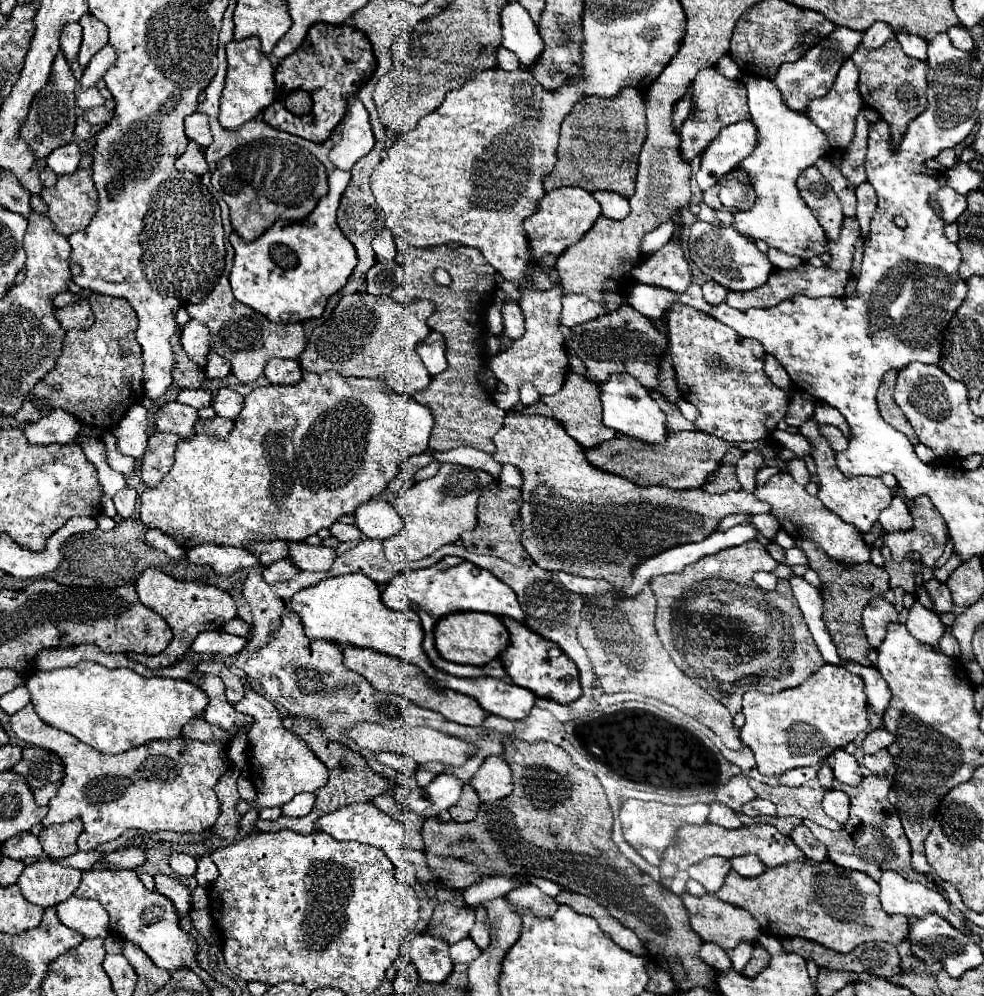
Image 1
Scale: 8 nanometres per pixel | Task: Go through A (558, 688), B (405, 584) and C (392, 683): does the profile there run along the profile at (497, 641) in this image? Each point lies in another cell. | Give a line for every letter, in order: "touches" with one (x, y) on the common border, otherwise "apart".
A: touches (508, 633)
B: touches (453, 661)
C: apart

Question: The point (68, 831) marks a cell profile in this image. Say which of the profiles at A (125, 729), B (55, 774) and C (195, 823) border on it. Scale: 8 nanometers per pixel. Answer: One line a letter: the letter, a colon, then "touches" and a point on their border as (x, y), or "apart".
A: apart
B: apart
C: touches (69, 821)

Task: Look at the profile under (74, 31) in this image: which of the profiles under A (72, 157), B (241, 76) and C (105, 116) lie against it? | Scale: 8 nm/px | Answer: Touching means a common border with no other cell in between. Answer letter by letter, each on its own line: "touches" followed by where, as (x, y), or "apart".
A: apart
B: apart
C: apart

